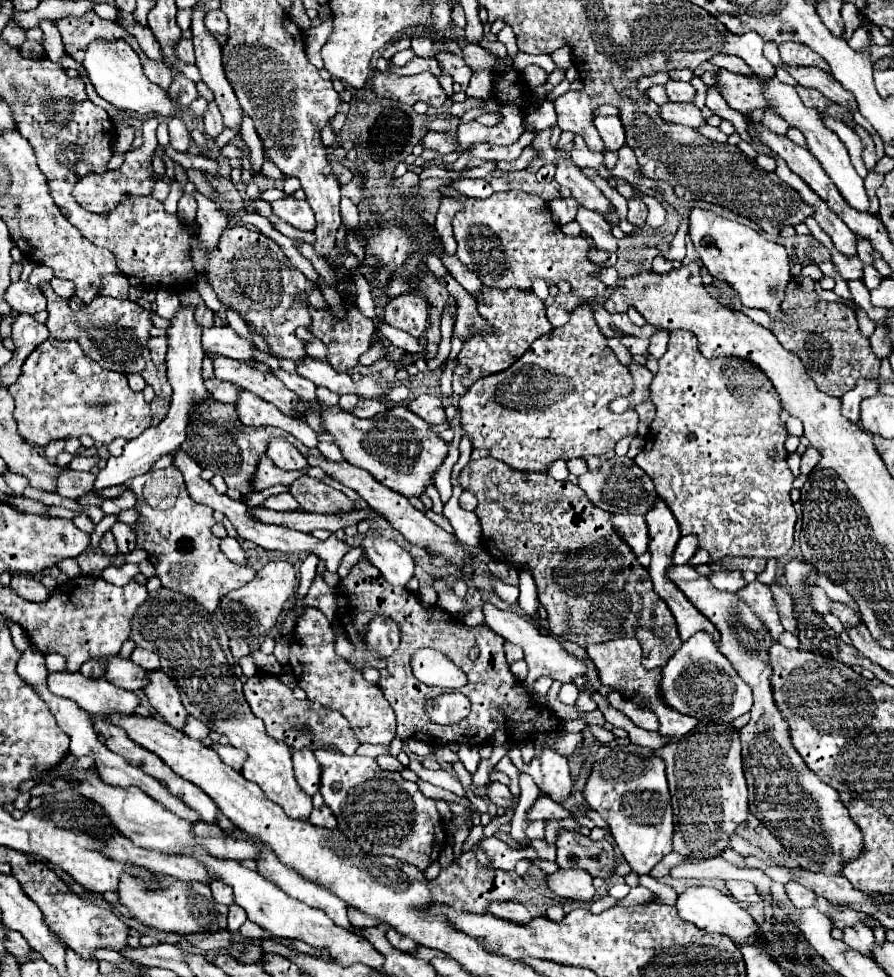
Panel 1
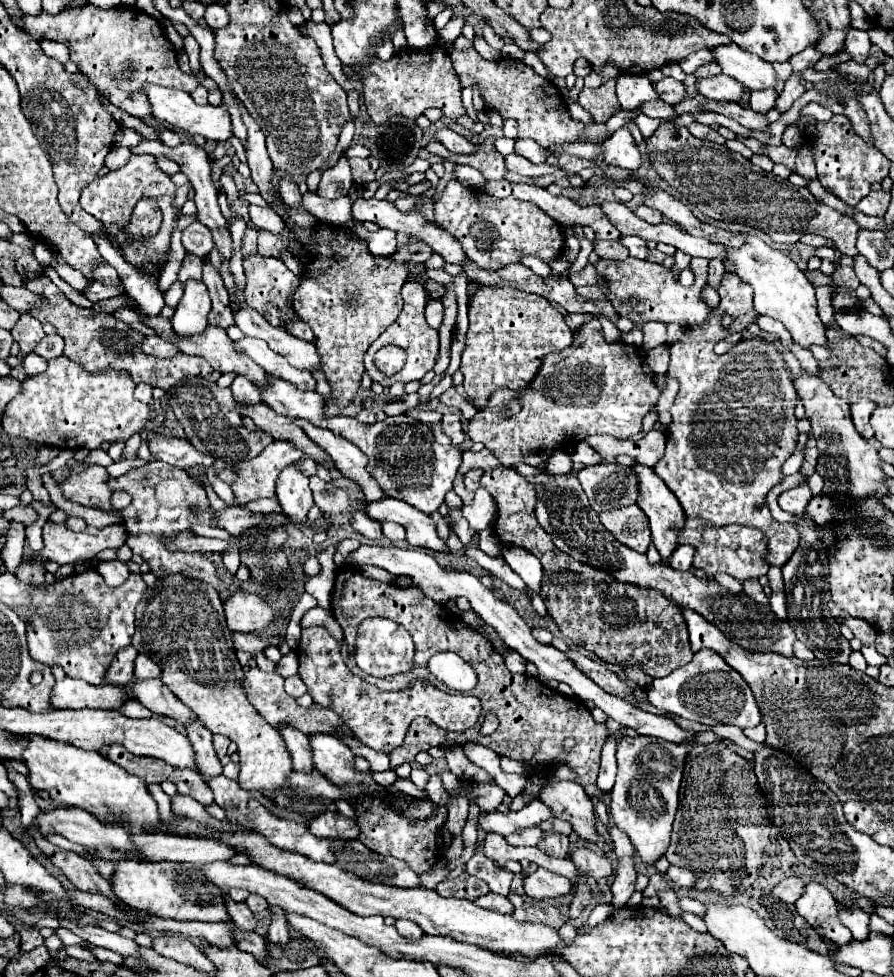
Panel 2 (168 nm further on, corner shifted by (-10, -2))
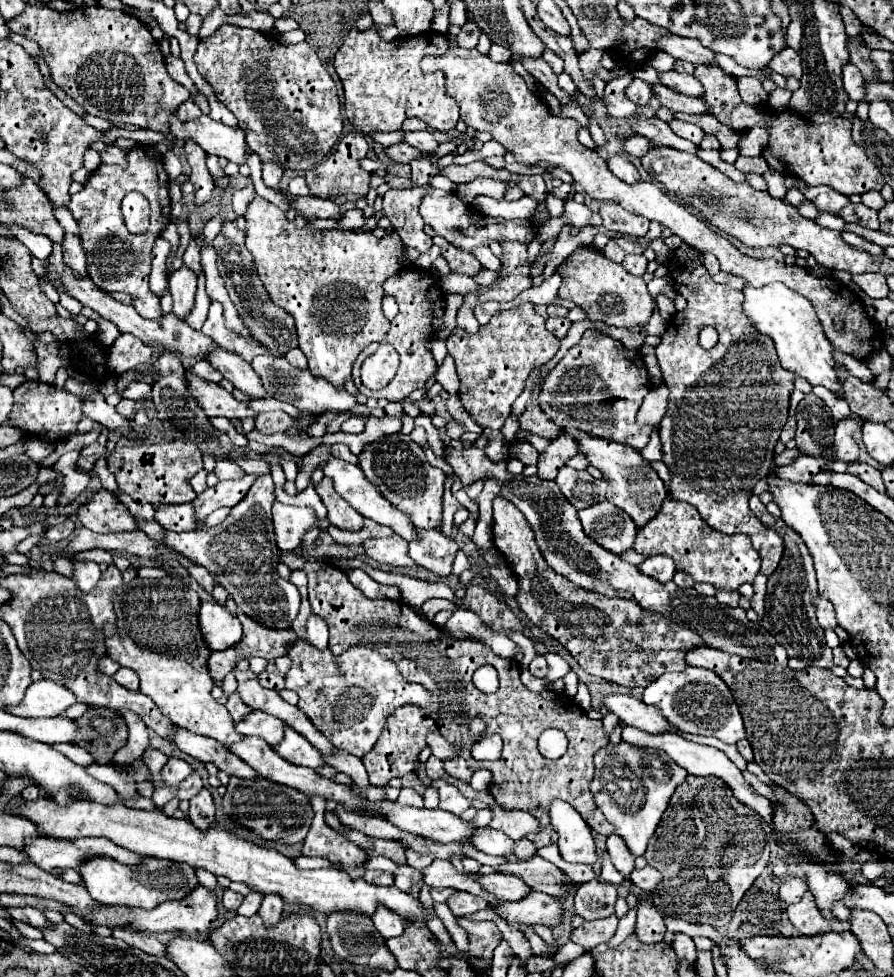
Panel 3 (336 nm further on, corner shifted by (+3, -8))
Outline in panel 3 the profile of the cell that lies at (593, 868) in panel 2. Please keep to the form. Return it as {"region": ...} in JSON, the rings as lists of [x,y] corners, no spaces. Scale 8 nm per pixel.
{"region":[[[589,881],[579,885],[575,893],[575,911],[587,921],[603,919],[613,913],[617,901],[617,889],[611,883],[601,881]]]}

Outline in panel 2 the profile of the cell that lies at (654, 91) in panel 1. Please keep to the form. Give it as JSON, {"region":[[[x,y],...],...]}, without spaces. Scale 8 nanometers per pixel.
{"region":[[[624,73],[616,79],[616,93],[622,109],[634,109],[638,103],[644,103],[646,99],[656,99],[658,93],[654,93],[654,87],[646,75],[636,73]]]}

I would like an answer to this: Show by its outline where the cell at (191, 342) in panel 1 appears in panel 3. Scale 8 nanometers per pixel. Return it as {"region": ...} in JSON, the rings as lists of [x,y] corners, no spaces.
{"region":[[[187,267],[173,271],[173,275],[169,277],[169,293],[173,297],[171,313],[177,319],[185,321],[185,317],[191,313],[195,305],[195,289],[197,289],[197,277]]]}

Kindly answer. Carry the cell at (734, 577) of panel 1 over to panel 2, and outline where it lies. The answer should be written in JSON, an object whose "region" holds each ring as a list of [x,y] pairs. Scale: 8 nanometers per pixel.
{"region":[[[748,579],[748,581],[744,581],[742,585],[744,585],[744,593],[746,593],[748,597],[752,597],[756,603],[768,605],[768,597],[766,597],[766,593],[762,591],[758,579]]]}

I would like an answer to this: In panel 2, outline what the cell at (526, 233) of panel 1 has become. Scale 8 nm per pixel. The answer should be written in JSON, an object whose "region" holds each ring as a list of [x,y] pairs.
{"region":[[[456,179],[448,181],[442,197],[436,201],[434,217],[460,241],[464,253],[488,271],[500,269],[508,263],[518,263],[522,255],[538,255],[548,263],[550,259],[560,257],[564,250],[562,225],[550,219],[534,203],[518,201],[512,195],[496,199],[486,193],[478,193],[478,189],[464,187]]]}

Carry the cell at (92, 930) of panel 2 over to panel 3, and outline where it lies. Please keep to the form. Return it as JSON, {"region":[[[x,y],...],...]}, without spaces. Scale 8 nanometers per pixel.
{"region":[[[25,907],[25,909],[9,909],[9,915],[15,919],[15,921],[23,921],[23,923],[29,923],[29,925],[33,925],[33,927],[37,927],[37,929],[53,929],[53,925],[51,925],[51,921],[39,911],[39,909],[31,909],[31,907]]]}

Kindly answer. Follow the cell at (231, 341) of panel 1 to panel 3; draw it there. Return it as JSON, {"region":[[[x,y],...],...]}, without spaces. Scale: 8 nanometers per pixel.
{"region":[[[257,355],[251,361],[253,369],[259,373],[259,377],[265,383],[265,389],[279,401],[287,401],[291,405],[295,405],[299,411],[311,411],[311,413],[325,413],[325,411],[349,411],[357,405],[355,397],[349,395],[345,389],[335,389],[329,381],[325,379],[317,379],[313,377],[309,371],[301,371],[293,365],[289,365],[289,361],[285,357],[273,357],[273,355]]]}

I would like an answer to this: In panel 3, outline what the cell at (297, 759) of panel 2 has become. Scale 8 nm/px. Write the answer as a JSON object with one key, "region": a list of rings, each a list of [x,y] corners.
{"region":[[[257,711],[257,713],[251,713],[249,717],[245,717],[243,721],[239,721],[235,729],[241,735],[257,735],[265,743],[269,743],[269,747],[275,747],[283,739],[285,723],[275,715]]]}

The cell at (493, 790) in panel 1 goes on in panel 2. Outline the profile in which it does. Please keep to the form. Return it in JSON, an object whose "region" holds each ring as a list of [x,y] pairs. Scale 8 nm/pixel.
{"region":[[[472,783],[468,789],[468,801],[476,803],[482,811],[496,811],[498,805],[504,801],[506,793],[498,785],[486,783]]]}

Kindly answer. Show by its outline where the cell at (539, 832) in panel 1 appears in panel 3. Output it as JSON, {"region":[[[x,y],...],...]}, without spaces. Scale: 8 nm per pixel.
{"region":[[[485,827],[483,831],[477,831],[471,839],[471,843],[487,853],[487,855],[503,855],[503,857],[511,857],[513,849],[515,849],[515,841],[511,837],[507,837],[503,831],[495,831],[491,827]]]}

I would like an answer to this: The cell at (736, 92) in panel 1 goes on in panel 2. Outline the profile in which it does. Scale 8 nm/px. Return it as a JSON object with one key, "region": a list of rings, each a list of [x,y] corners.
{"region":[[[726,75],[696,79],[696,91],[708,99],[718,101],[740,101],[742,97],[742,85],[738,85],[738,81]]]}

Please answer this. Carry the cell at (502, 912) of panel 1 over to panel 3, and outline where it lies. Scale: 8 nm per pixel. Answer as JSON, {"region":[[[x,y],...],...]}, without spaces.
{"region":[[[463,891],[451,895],[447,899],[447,905],[449,905],[449,909],[453,911],[455,917],[467,917],[467,915],[473,915],[473,913],[489,907],[489,903],[485,903],[485,899],[469,895],[469,893],[463,893]]]}

